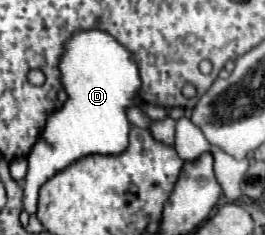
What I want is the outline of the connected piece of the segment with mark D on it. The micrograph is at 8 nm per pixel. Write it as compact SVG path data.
M98 28L76 30L64 42L58 70L60 70L60 82L68 94L68 100L58 110L48 114L46 124L40 132L40 138L36 140L36 144L32 146L32 150L26 156L28 172L24 178L24 210L28 214L36 214L38 190L56 172L64 170L66 166L70 166L76 160L90 156L90 154L122 154L130 144L130 128L132 128L126 112L132 106L142 106L142 102L138 98L140 86L142 86L138 62L134 60L132 52L124 44L120 44L112 34L108 34L104 30L98 30Z

